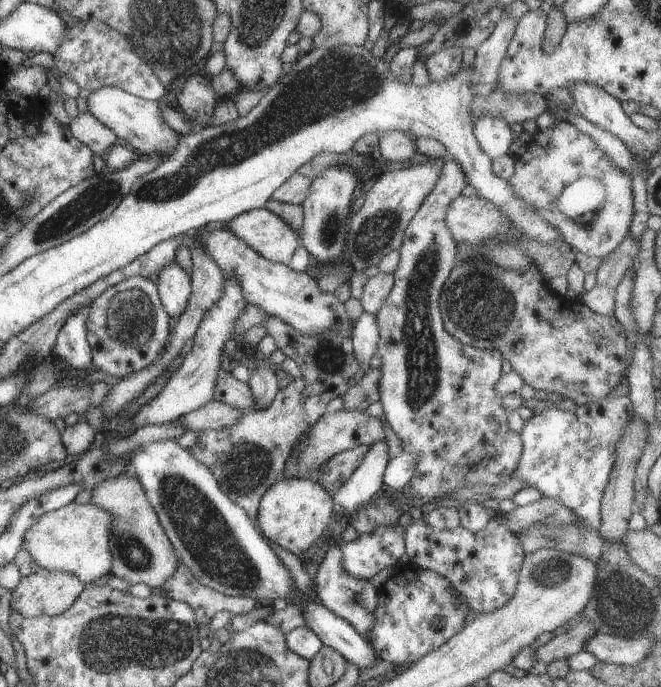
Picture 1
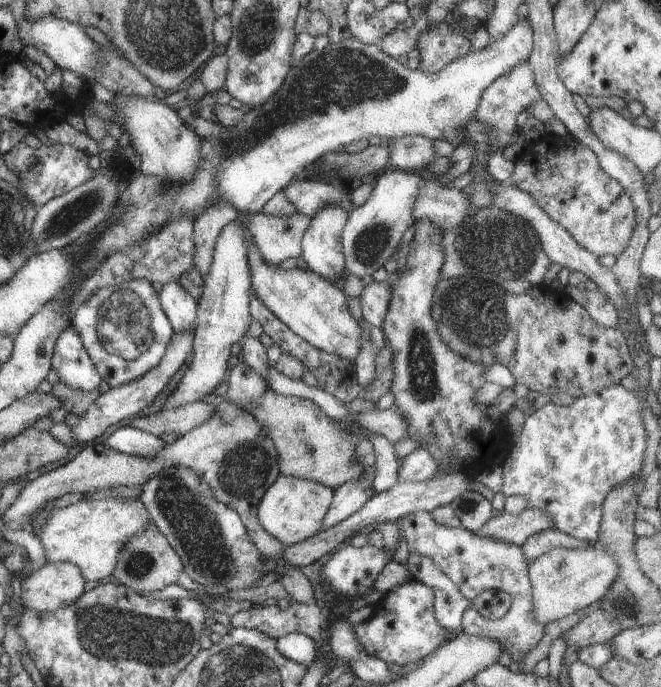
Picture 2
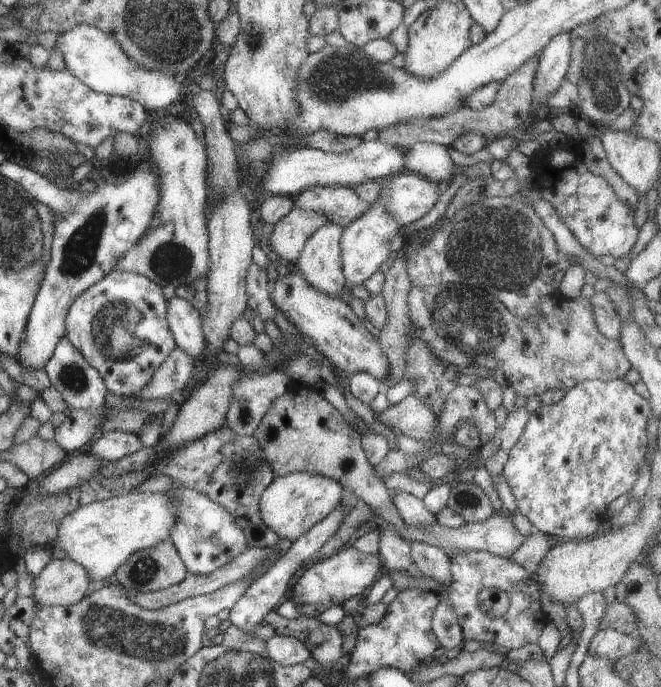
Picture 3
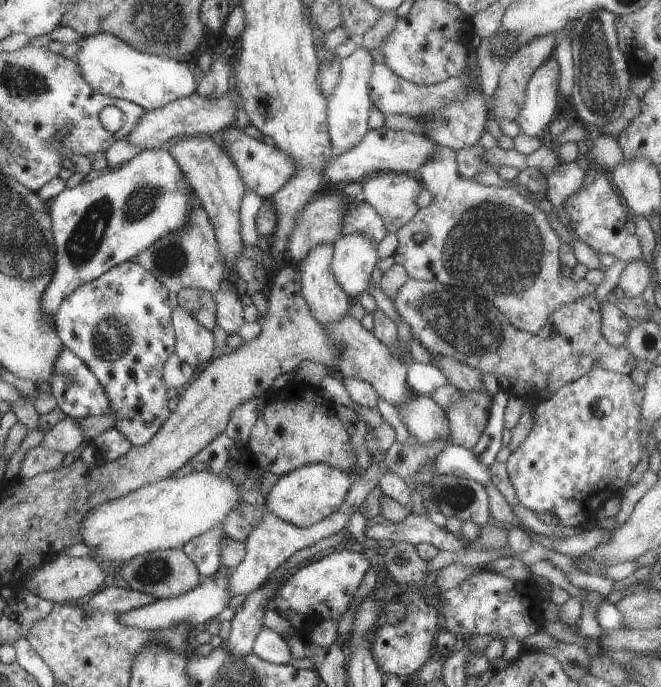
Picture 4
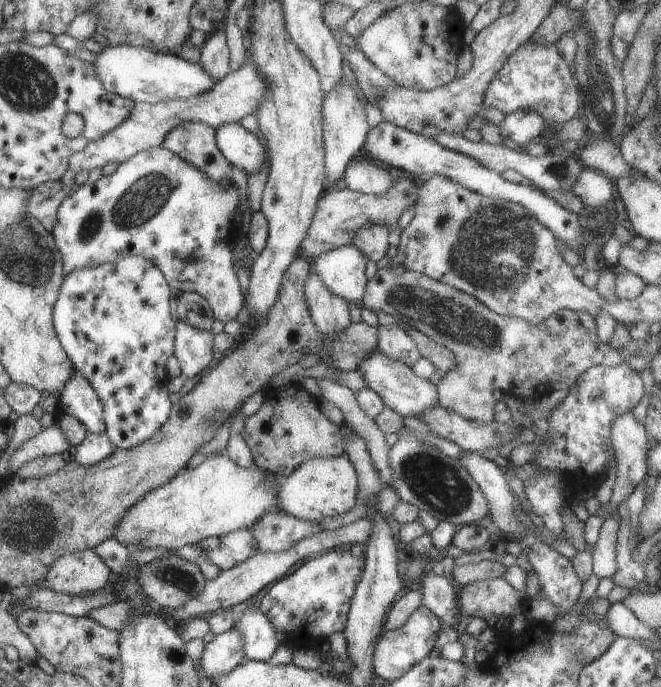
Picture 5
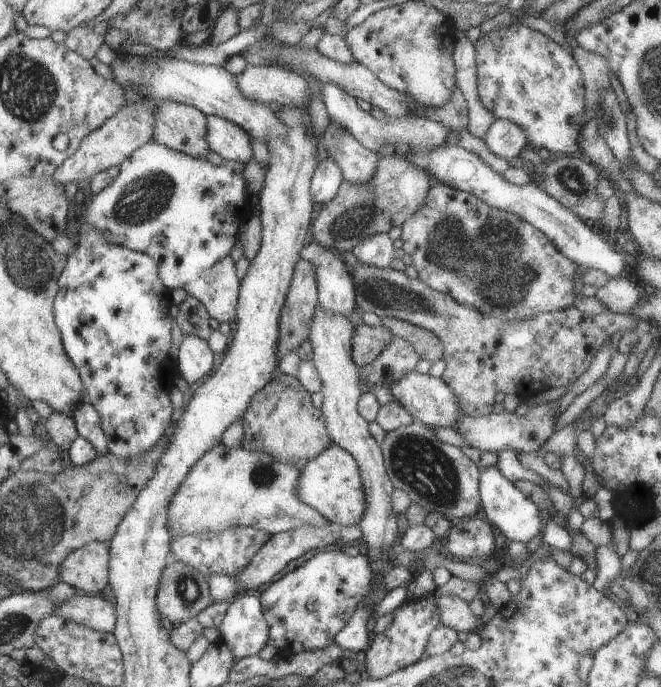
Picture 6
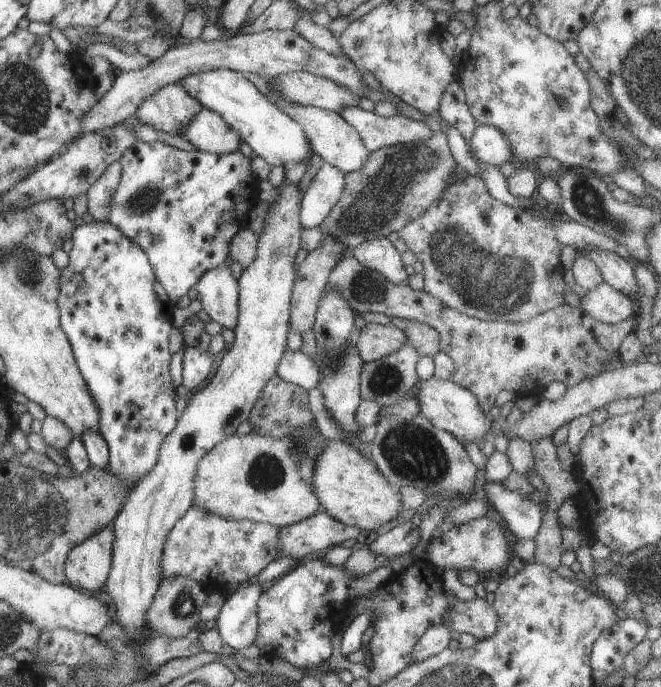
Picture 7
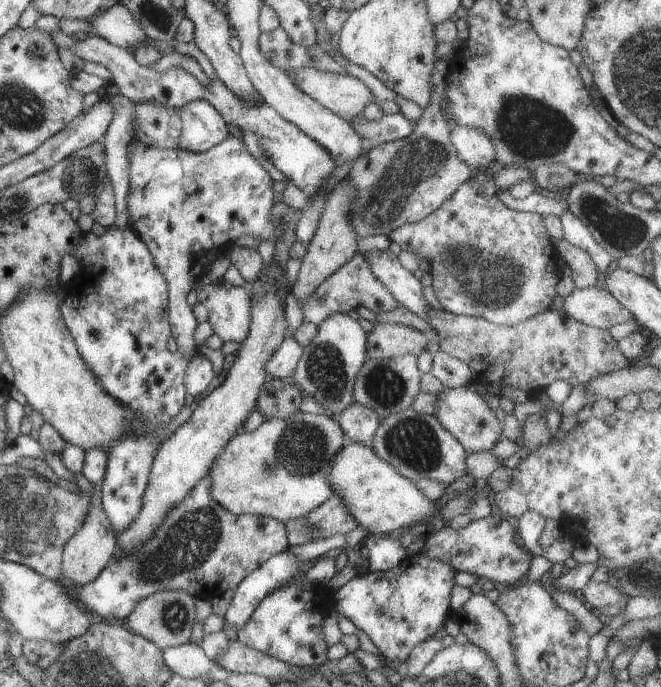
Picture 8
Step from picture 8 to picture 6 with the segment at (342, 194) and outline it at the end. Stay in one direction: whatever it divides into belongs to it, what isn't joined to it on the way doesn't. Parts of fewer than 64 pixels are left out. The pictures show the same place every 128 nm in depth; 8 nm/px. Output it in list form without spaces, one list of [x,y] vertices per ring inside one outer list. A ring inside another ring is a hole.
[[[298,259],[283,308],[279,312],[277,359],[289,350],[296,350],[308,338],[317,305],[316,292],[315,266],[308,260]]]

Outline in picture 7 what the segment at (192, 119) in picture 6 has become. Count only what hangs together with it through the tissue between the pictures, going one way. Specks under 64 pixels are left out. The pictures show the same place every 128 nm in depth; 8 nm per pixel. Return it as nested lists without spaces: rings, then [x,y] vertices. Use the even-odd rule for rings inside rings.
[[[177,82],[163,85],[155,94],[143,99],[134,115],[145,126],[179,136],[201,107]]]

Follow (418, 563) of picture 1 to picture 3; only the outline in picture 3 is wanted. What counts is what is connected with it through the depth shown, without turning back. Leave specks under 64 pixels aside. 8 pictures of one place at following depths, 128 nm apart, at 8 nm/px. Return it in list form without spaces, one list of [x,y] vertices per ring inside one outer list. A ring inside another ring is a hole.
[[[401,490],[389,492],[391,502],[393,502],[397,512],[399,512],[399,518],[407,526],[411,526],[411,528],[421,526],[421,524],[429,524],[431,526],[433,522],[436,522],[436,517],[425,508],[421,499],[414,498],[405,492],[401,492]],[[469,550],[459,552],[449,560],[451,582],[447,586],[447,602],[455,614],[464,641],[490,643],[502,646],[508,651],[517,650],[524,644],[537,641],[548,616],[541,610],[537,583],[533,575],[527,574],[521,566],[511,564],[508,558],[493,556],[489,552]],[[483,588],[498,588],[507,594],[509,605],[501,617],[489,618],[479,608],[477,594]]]

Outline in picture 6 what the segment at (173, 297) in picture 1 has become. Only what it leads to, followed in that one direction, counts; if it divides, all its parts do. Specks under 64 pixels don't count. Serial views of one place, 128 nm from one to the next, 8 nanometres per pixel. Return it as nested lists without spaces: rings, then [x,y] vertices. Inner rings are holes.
[[[183,336],[175,364],[180,378],[188,385],[208,374],[212,370],[213,360],[215,356],[205,340],[197,336]]]

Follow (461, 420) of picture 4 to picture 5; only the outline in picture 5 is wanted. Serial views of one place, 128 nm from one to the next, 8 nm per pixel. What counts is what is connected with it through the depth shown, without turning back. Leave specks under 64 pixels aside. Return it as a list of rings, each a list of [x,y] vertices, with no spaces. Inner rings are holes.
[[[378,268],[365,284],[358,306],[401,319],[405,325],[445,346],[455,358],[455,368],[437,382],[438,406],[479,424],[494,420],[495,388],[522,401],[535,396],[539,386],[545,392],[569,390],[591,366],[627,364],[618,350],[599,342],[594,318],[589,314],[563,309],[544,322],[531,324],[493,313],[475,298],[414,271],[393,274],[391,269]]]

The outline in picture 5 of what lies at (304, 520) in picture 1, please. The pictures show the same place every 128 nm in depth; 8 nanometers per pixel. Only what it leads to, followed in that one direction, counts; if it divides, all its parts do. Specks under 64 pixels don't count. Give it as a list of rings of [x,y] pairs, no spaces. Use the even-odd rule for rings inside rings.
[[[345,454],[336,458],[312,458],[282,478],[276,492],[276,506],[291,517],[319,523],[348,512],[357,504],[356,493],[356,473]]]

